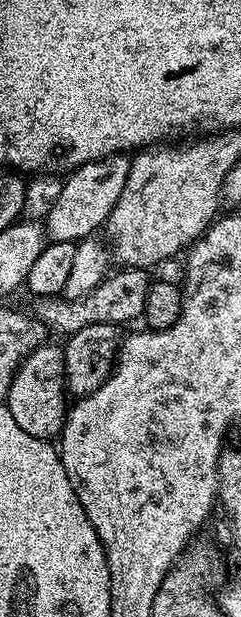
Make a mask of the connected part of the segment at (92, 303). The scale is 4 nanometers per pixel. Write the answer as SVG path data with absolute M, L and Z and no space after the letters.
M120 269L117 273L109 274L90 293L86 293L83 299L65 299L63 297L44 297L34 310L35 318L41 319L49 329L49 332L61 331L64 337L73 335L78 329L86 329L86 325L106 325L115 323L123 325L131 319L139 320L144 313L144 303L148 299L150 278L148 271L144 269Z

